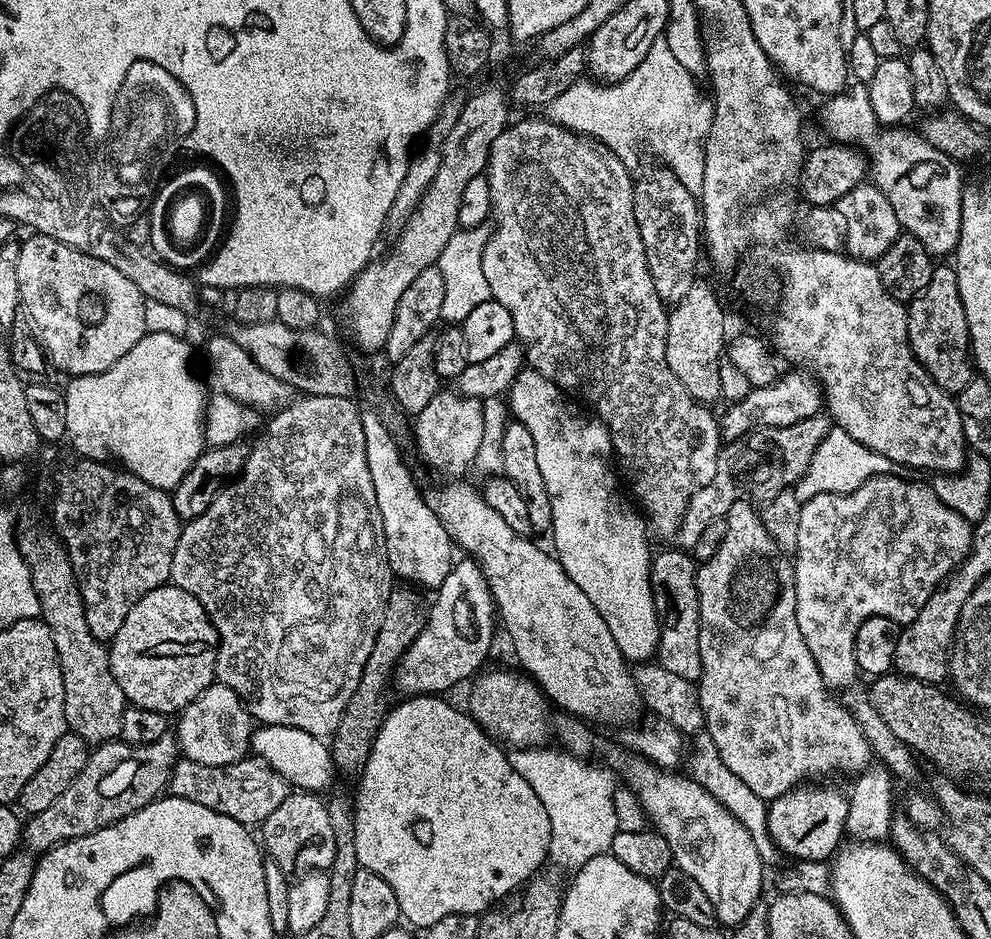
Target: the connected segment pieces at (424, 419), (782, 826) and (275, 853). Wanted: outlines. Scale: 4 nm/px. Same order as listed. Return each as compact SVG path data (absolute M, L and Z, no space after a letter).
M452 390L452 392L438 391L434 394L434 398L430 398L430 403L414 417L414 424L416 424L416 444L420 447L420 456L430 467L452 476L448 478L460 478L463 477L460 475L468 467L471 469L475 465L476 455L482 443L483 403L481 401L469 396L462 396L456 390Z
M805 782L768 804L767 839L772 839L793 861L827 861L845 839L847 795L836 788L823 788L820 784L823 783Z
M303 790L289 791L286 802L270 814L262 825L262 848L267 859L278 862L282 871L303 874L327 870L334 862L334 826L330 826L327 803L319 795Z

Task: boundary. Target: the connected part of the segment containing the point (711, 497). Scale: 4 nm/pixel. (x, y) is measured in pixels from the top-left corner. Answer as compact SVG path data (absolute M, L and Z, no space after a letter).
M817 414L794 426L754 428L745 436L727 441L718 454L714 478L710 478L710 482L706 482L706 486L702 486L702 490L690 498L690 506L686 506L686 514L675 534L675 543L681 549L691 550L698 542L702 530L706 530L710 522L723 520L734 502L766 502L774 494L795 486L802 474L806 474L806 466L810 466L810 458L814 458L814 450L818 450L818 442L822 442L829 427L829 417Z

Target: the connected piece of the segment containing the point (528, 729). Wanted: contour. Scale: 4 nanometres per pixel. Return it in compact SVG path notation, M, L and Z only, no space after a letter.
M484 670L471 681L466 711L489 736L508 746L534 748L545 743L548 736L548 708L541 687L527 675L516 672Z

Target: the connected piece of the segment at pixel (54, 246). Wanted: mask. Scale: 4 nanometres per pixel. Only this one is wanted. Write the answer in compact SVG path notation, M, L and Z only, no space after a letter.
M32 234L20 245L18 254L18 290L23 311L32 319L37 337L44 345L45 353L53 369L68 372L69 377L98 374L110 370L118 358L123 358L149 331L146 298L110 262L102 262L68 243L58 242L45 234Z

